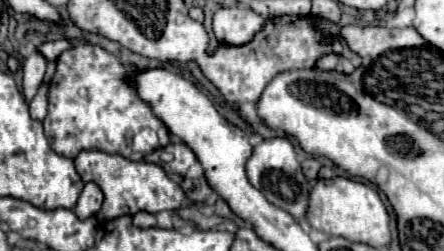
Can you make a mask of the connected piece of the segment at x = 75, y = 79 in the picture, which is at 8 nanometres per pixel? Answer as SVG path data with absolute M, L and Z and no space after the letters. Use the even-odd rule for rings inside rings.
M77 43L63 51L57 59L57 71L49 87L49 113L43 119L45 135L53 151L69 159L75 159L83 149L134 159L134 153L145 156L154 151L159 147L159 141L161 147L165 147L171 141L169 129L153 115L149 103L141 101L135 91L135 77L139 71L141 69L137 65L123 63L117 55L99 45ZM145 127L157 131L159 139L146 130L137 133Z

